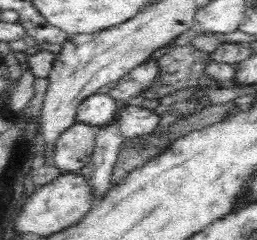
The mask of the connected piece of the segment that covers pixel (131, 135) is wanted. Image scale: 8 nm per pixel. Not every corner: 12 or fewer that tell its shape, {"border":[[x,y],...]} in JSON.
{"border":[[139,106],[121,111],[119,127],[129,142],[150,134],[160,116]]}

